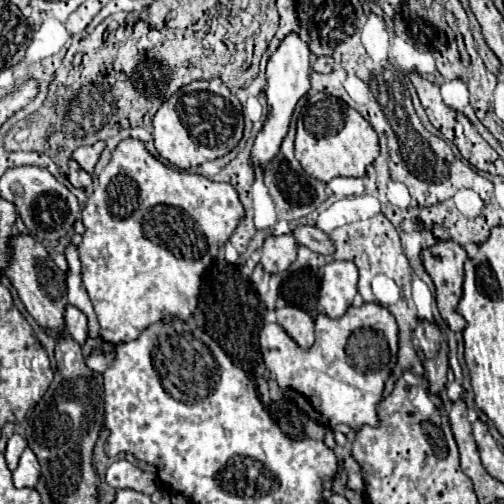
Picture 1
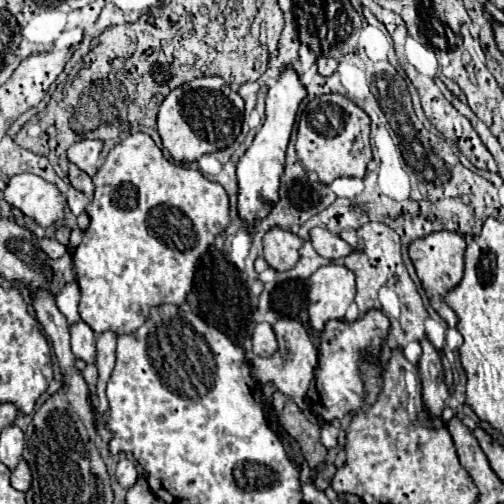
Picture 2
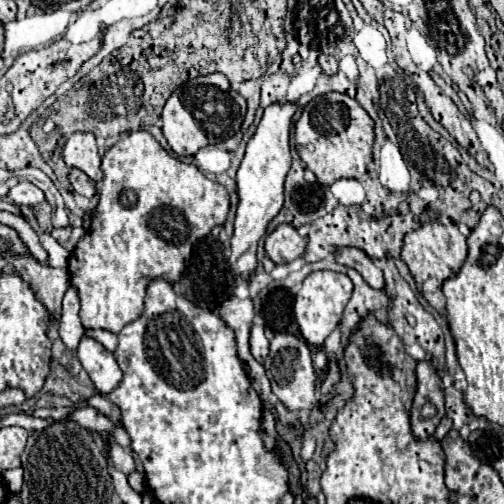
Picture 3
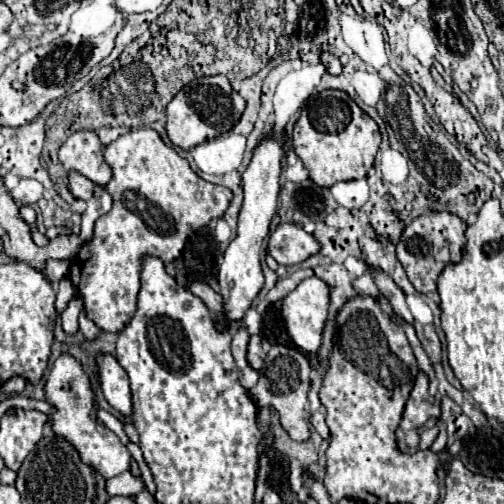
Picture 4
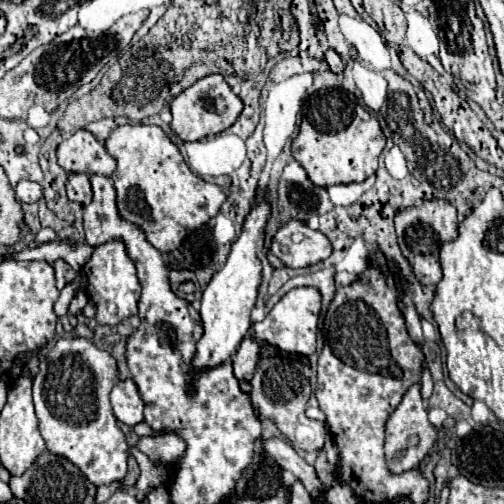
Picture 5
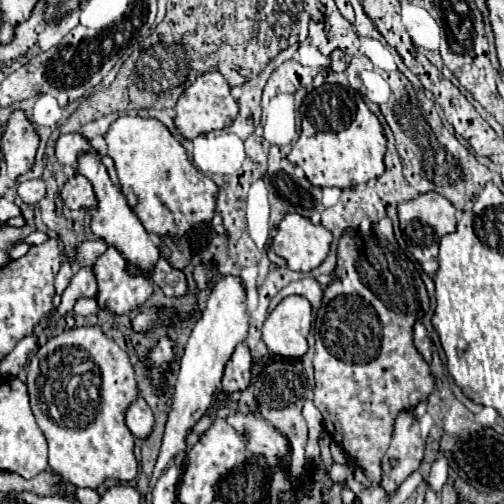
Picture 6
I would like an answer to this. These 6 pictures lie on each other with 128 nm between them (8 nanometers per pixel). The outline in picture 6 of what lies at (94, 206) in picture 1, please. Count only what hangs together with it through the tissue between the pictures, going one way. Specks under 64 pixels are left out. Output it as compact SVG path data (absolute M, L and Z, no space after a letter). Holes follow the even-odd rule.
M122 116L110 126L106 144L108 156L114 160L118 172L120 190L150 234L180 238L193 224L212 220L218 186L192 166L184 146L162 122L154 118ZM108 248L92 266L98 280L96 302L100 308L122 316L142 306L155 290L151 279L130 274L127 261L120 252Z

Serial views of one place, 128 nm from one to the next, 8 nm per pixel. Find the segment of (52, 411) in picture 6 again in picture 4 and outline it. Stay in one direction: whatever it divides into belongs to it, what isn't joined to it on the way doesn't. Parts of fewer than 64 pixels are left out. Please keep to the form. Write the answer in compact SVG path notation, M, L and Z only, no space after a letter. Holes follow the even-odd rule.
M62 354L52 366L44 390L46 390L46 400L52 406L56 406L56 410L58 410L56 414L50 416L54 420L54 424L52 424L54 434L58 434L64 440L72 442L74 448L78 450L80 458L86 464L90 464L96 470L100 470L106 480L114 478L120 472L130 468L130 458L132 456L128 454L126 446L96 416L98 406L96 406L96 400L94 400L94 392L90 388L90 380L84 374L84 370L82 370L82 366L80 366L80 362L76 358L68 356L68 354Z

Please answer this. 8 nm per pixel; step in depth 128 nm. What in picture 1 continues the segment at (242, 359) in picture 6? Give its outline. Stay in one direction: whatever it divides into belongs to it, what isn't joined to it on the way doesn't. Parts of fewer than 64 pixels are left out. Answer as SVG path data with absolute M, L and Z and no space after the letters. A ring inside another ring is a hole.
M366 302L358 308L350 306L340 318L318 314L312 348L300 348L280 324L272 322L260 332L260 350L266 368L278 382L282 394L318 424L328 428L346 424L354 430L366 424L378 424L376 404L382 400L384 384L398 354L396 320L388 308L376 302Z

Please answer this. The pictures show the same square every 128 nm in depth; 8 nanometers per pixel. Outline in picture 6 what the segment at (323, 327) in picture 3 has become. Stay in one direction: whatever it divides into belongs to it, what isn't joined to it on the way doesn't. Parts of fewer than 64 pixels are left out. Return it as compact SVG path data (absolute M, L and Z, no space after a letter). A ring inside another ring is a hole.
M286 296L266 318L262 326L262 340L266 342L270 352L278 352L278 356L284 358L300 358L308 350L308 334L310 334L310 324L312 324L312 306L304 296Z

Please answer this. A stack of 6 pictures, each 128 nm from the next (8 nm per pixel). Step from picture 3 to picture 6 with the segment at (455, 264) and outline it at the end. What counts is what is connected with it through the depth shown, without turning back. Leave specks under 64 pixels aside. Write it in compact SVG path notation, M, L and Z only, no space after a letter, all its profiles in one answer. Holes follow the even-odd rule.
M428 192L420 194L410 202L404 202L398 206L398 220L400 220L400 230L406 236L408 250L412 256L420 262L422 270L428 276L434 276L438 270L438 244L440 238L446 234L452 234L456 230L456 208L440 194Z

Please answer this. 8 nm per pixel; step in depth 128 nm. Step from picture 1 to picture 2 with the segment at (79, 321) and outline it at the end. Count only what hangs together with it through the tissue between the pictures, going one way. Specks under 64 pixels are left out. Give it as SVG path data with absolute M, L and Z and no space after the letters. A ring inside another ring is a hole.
M82 320L70 324L70 344L76 358L82 358L86 364L96 360L96 336L92 328Z

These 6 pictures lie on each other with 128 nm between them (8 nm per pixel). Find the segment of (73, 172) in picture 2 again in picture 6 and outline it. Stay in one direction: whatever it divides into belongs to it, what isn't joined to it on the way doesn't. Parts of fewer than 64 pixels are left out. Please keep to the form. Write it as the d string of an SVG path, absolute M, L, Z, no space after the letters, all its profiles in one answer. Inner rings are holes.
M76 174L74 178L70 178L62 192L60 192L64 204L72 210L78 210L78 208L94 208L96 206L96 196L94 196L94 190L92 190L92 184L82 176L82 174Z

